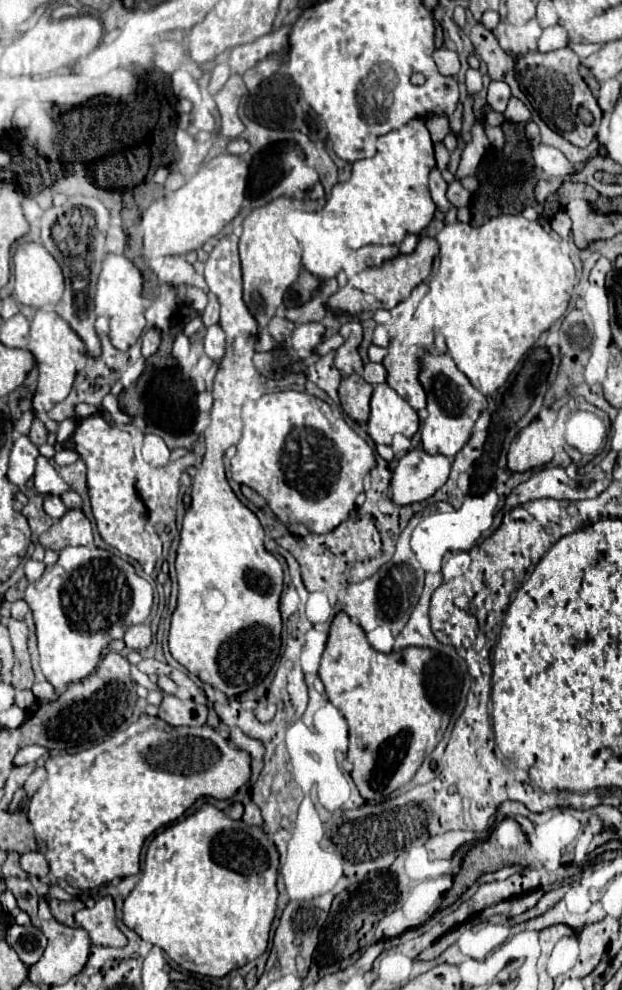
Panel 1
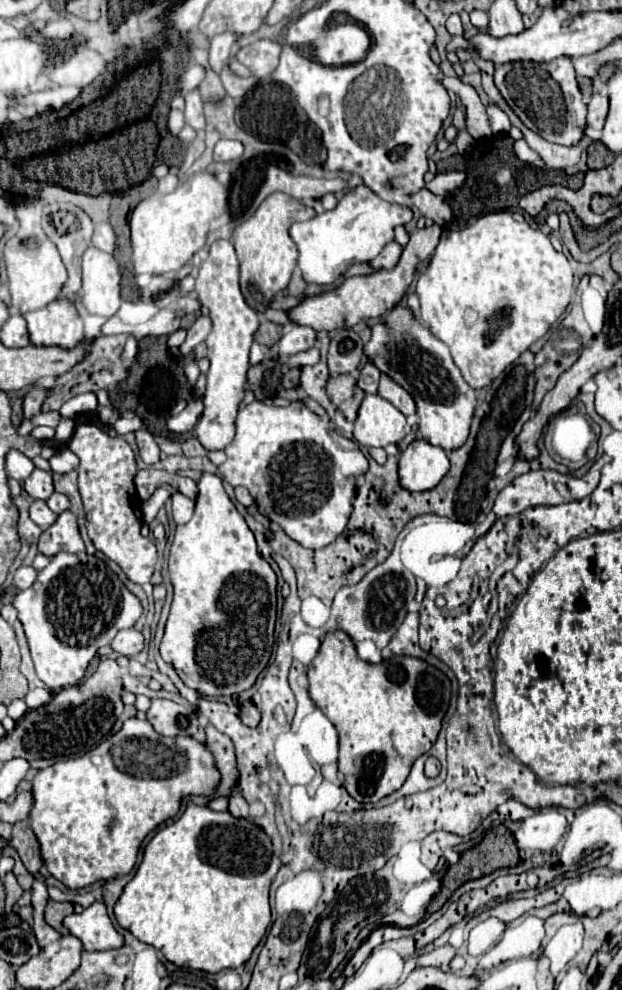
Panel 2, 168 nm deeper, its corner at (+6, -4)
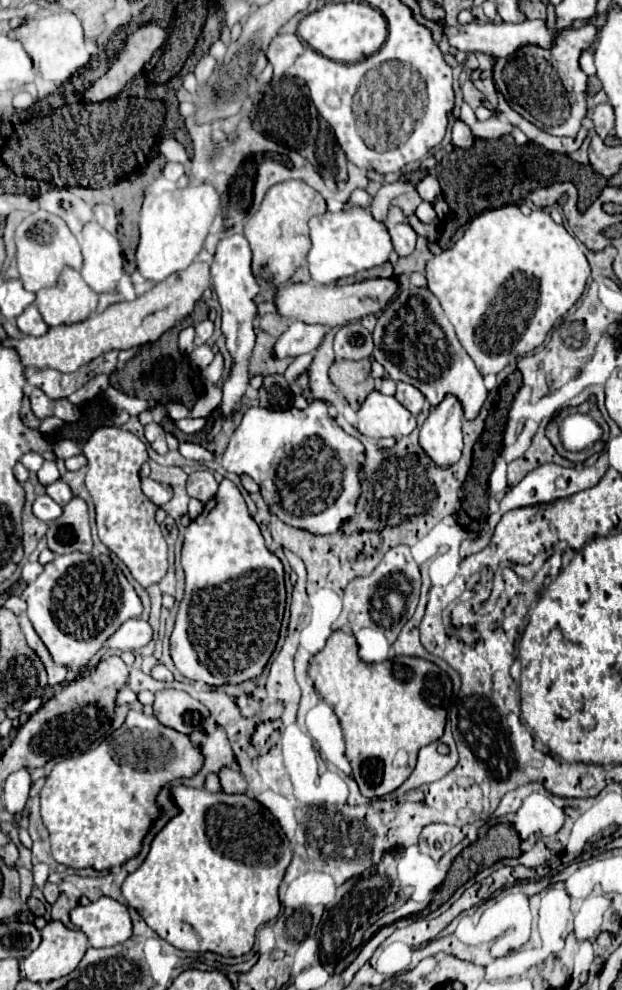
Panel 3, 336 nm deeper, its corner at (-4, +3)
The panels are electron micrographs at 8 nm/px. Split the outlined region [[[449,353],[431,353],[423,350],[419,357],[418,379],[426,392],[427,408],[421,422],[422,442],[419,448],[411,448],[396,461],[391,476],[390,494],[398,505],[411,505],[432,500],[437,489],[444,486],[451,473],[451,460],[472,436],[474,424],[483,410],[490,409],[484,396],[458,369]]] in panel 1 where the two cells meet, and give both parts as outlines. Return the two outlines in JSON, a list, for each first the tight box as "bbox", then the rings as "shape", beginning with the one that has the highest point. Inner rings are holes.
[{"bbox":[418,350,490,460],"shape":[[[423,350],[419,357],[420,371],[418,379],[426,392],[427,408],[421,422],[421,448],[430,455],[442,454],[453,460],[472,436],[474,424],[483,410],[490,409],[484,396],[470,383],[468,377],[458,369],[449,353],[431,353]]]},{"bbox":[390,447,451,505],"shape":[[[421,447],[411,448],[396,461],[390,494],[398,505],[432,500],[451,473],[451,460],[440,453],[430,455]]]}]

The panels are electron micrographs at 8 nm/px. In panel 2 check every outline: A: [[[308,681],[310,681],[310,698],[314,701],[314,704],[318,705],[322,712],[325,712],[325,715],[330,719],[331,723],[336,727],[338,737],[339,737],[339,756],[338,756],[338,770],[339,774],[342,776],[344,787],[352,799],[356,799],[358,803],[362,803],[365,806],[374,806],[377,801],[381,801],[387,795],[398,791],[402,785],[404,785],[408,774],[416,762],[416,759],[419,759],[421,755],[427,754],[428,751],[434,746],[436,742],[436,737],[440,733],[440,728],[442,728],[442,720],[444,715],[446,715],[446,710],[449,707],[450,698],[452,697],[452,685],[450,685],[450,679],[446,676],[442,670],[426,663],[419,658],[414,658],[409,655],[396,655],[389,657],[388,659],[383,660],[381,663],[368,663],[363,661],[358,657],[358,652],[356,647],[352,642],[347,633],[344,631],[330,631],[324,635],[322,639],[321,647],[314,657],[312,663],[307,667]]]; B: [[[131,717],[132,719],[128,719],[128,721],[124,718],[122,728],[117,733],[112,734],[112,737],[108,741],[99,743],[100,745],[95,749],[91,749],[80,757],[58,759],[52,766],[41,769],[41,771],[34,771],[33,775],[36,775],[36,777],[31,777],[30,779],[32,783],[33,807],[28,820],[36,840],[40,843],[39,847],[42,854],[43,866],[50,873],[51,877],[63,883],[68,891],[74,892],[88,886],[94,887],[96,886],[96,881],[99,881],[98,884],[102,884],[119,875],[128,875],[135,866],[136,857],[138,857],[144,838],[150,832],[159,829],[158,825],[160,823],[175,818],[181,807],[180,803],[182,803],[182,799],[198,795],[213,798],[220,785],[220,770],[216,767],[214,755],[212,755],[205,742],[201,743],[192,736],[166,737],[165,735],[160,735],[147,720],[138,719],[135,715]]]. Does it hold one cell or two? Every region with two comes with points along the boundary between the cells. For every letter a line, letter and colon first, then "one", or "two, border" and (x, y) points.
A: one
B: one

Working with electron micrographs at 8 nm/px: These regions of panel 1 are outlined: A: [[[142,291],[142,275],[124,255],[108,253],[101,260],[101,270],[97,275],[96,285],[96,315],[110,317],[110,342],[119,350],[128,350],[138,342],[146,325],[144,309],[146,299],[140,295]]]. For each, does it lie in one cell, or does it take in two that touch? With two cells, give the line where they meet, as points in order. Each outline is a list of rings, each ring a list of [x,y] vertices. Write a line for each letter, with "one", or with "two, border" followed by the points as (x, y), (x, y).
A: one

